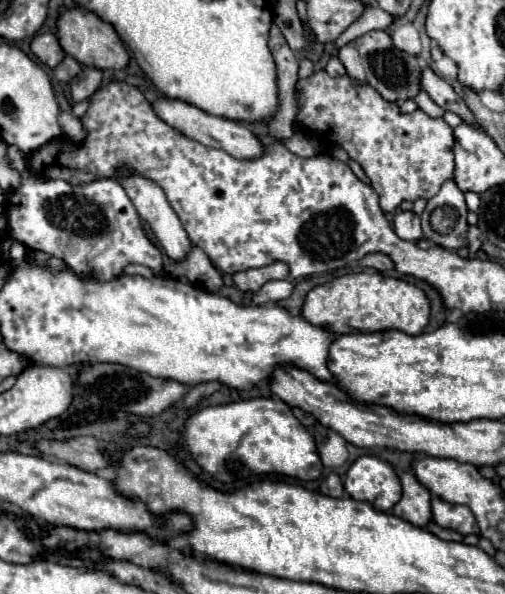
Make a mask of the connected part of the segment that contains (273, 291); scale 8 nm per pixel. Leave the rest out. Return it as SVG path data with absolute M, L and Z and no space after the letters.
M272 280L266 282L254 296L252 302L254 304L270 304L270 302L280 302L284 298L288 298L294 290L294 282L292 280Z

